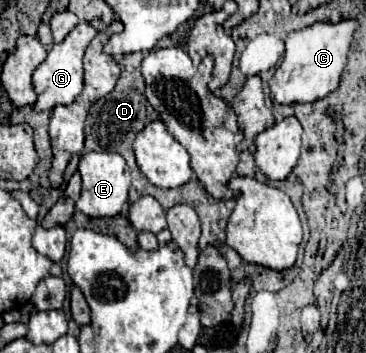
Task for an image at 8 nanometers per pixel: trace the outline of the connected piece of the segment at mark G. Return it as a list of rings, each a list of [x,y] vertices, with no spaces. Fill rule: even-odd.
[[[80,22],[60,44],[54,44],[48,52],[48,58],[34,70],[32,86],[36,90],[36,102],[32,106],[34,112],[48,112],[58,104],[70,104],[76,100],[76,96],[82,92],[84,84],[84,68],[82,68],[82,56],[90,40],[96,36],[96,30],[88,22]]]

